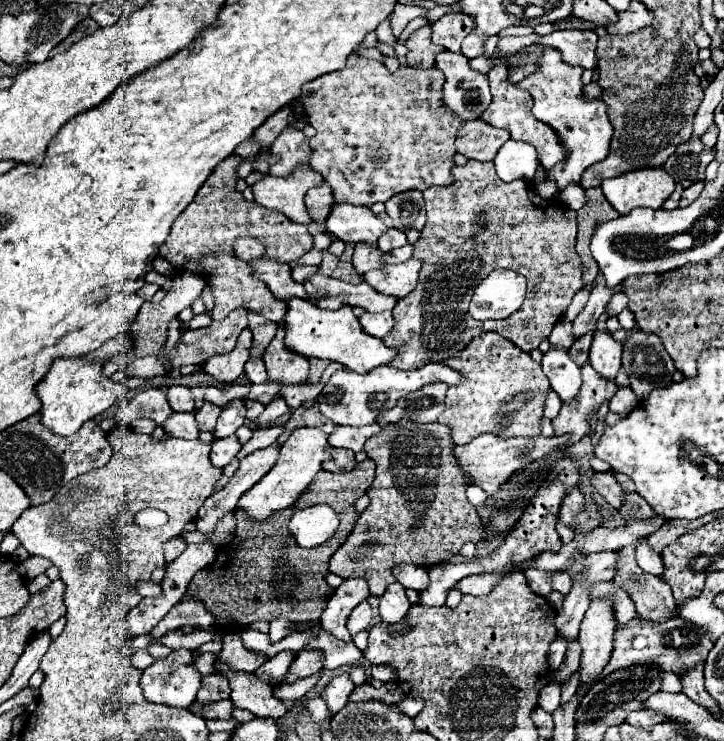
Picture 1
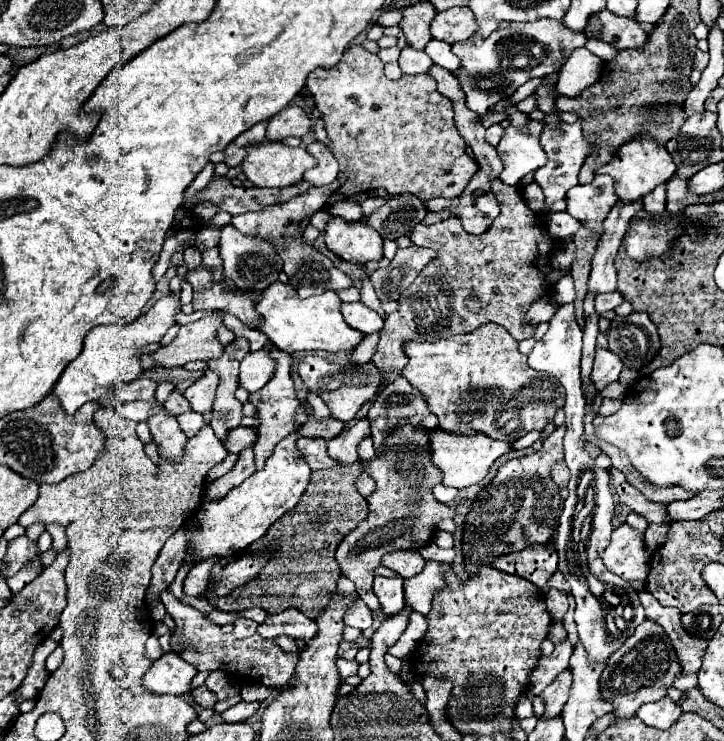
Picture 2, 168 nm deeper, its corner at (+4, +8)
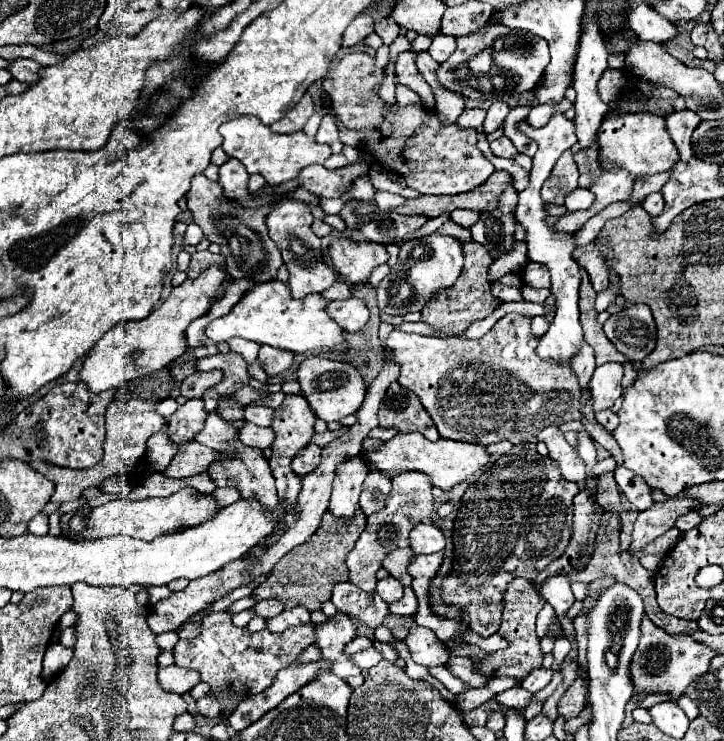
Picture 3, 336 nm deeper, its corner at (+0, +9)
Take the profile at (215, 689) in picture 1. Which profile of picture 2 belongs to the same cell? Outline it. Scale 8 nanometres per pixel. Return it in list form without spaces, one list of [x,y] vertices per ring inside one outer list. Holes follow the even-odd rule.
[[[207,686],[193,688],[193,690],[191,690],[191,696],[193,696],[193,700],[195,700],[199,706],[203,706],[203,708],[211,708],[211,706],[217,702],[215,694],[213,694]]]

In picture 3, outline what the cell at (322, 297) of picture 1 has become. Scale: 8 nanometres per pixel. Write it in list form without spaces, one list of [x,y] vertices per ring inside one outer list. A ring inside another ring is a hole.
[[[279,201],[271,209],[271,215],[267,215],[267,229],[275,245],[279,247],[283,255],[283,263],[289,271],[289,289],[293,299],[303,299],[309,293],[323,293],[333,285],[333,281],[339,279],[339,275],[323,263],[321,255],[321,239],[311,231],[311,223],[315,217],[311,215],[309,205],[301,201]]]

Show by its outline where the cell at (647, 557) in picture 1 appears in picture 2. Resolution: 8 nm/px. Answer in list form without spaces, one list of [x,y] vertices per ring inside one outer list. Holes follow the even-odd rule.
[[[631,512],[631,514],[627,516],[627,524],[629,524],[631,528],[635,528],[635,532],[645,534],[645,530],[647,530],[647,524],[649,524],[649,522],[647,522],[643,516],[639,516],[639,514]]]

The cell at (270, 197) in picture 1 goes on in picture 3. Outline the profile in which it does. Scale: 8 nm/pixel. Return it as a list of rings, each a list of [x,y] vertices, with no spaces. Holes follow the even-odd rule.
[[[239,117],[233,121],[227,121],[219,127],[219,133],[223,135],[223,151],[229,157],[235,157],[243,163],[247,173],[259,173],[267,179],[267,185],[281,185],[285,181],[291,181],[299,175],[299,171],[313,163],[323,163],[331,155],[331,147],[321,145],[315,141],[315,137],[307,137],[303,131],[295,133],[273,133],[267,125],[259,123],[255,117]]]

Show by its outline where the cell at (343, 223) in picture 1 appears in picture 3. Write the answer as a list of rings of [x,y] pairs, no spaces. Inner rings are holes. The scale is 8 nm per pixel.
[[[339,237],[329,245],[329,259],[333,269],[349,285],[363,285],[369,281],[369,275],[375,267],[387,263],[389,255],[379,243],[355,243]]]

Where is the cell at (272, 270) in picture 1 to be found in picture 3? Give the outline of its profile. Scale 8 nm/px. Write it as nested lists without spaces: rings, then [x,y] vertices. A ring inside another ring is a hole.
[[[203,173],[195,175],[191,179],[191,189],[185,195],[187,207],[193,213],[193,221],[203,229],[203,235],[209,241],[221,239],[221,255],[227,261],[227,271],[233,279],[251,277],[253,283],[265,283],[273,281],[277,275],[277,269],[283,265],[281,253],[267,235],[265,217],[271,211],[271,205],[257,207],[253,213],[245,207],[233,207],[231,201],[223,195],[223,187],[217,181],[209,181]]]

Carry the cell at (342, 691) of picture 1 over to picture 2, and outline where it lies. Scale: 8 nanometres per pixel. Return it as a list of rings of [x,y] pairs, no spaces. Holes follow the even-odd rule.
[[[339,658],[337,660],[337,668],[339,668],[339,676],[341,676],[341,680],[345,682],[349,676],[353,676],[353,674],[357,674],[357,668],[359,668],[359,664],[355,662],[355,660],[343,660],[343,658]]]

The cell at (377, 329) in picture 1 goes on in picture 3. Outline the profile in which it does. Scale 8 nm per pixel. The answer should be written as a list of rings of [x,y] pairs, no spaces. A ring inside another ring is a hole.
[[[355,297],[345,301],[331,301],[327,305],[327,313],[345,331],[361,331],[369,319],[369,309],[361,299],[355,299]]]

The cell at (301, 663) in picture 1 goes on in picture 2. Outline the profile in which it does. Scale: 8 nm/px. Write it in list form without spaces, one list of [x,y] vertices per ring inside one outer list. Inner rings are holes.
[[[169,588],[161,590],[159,592],[159,598],[161,602],[165,604],[167,612],[171,614],[171,618],[175,620],[177,624],[177,632],[183,634],[183,640],[185,644],[189,642],[189,646],[185,646],[179,656],[193,664],[197,670],[225,670],[233,676],[245,676],[253,682],[259,682],[263,686],[269,686],[273,690],[287,690],[291,688],[291,680],[295,676],[295,666],[299,662],[299,652],[283,652],[277,644],[273,644],[273,640],[267,640],[259,634],[253,634],[249,638],[235,638],[233,634],[223,634],[221,628],[209,620],[205,620],[205,616],[193,608],[193,606],[187,606],[183,604],[181,600],[177,600]]]

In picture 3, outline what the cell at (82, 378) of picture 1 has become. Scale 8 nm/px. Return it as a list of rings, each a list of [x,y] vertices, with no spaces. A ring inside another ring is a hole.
[[[211,265],[197,279],[185,279],[179,287],[173,287],[173,291],[163,301],[163,305],[151,311],[145,319],[125,321],[111,327],[89,351],[85,365],[79,373],[81,381],[87,383],[91,391],[99,393],[99,391],[117,387],[123,381],[133,381],[157,369],[163,369],[167,363],[183,355],[187,349],[187,343],[185,343],[187,325],[193,319],[209,313],[211,305],[215,303],[215,295],[221,283],[227,279],[227,275],[229,273],[221,265]]]

